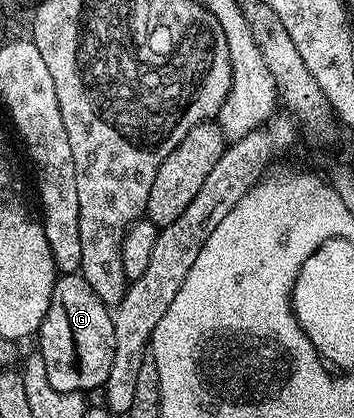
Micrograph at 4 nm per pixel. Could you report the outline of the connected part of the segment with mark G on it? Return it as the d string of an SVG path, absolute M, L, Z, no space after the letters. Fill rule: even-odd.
M61 274L52 287L50 305L38 332L38 353L44 362L44 372L54 389L66 393L89 393L103 388L114 361L113 312L90 289L83 275Z

